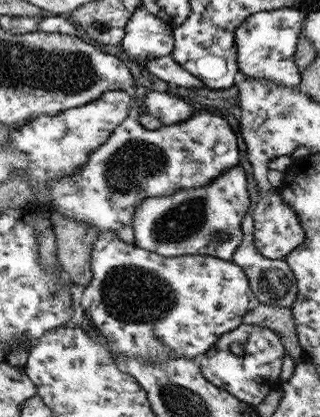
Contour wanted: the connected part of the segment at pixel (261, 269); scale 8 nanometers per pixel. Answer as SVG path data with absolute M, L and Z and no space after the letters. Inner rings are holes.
M252 215L244 217L242 223L242 232L245 234L242 243L238 245L237 251L233 252L232 261L238 263L246 272L246 276L250 280L251 289L258 296L260 303L274 303L278 306L290 307L295 301L298 287L294 273L288 263L282 258L267 259L263 257L254 244L254 221Z

